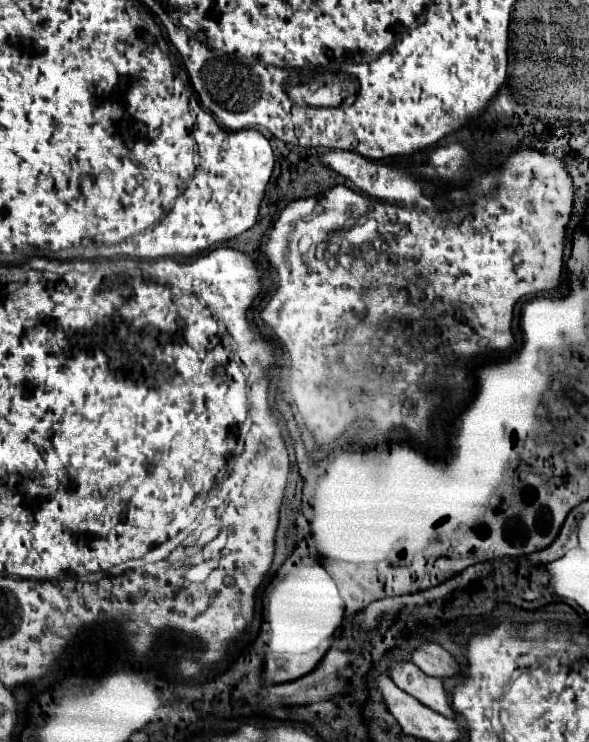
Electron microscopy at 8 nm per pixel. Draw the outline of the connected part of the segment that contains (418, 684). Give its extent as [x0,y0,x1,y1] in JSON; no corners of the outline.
[390,660,454,718]

